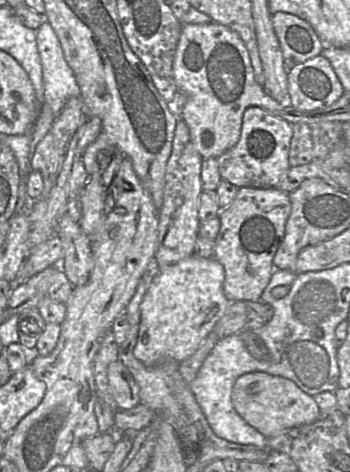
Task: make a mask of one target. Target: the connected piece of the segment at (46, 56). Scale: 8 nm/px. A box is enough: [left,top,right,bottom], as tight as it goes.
[37,21,80,116]

